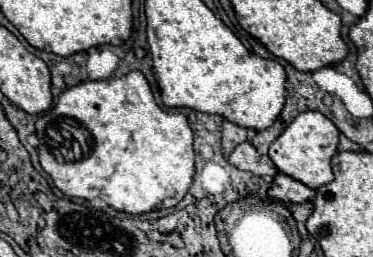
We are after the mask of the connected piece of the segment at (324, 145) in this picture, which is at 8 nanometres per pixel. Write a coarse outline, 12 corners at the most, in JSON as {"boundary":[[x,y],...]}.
{"boundary":[[301,112],[269,158],[315,190],[333,180],[339,130]]}

